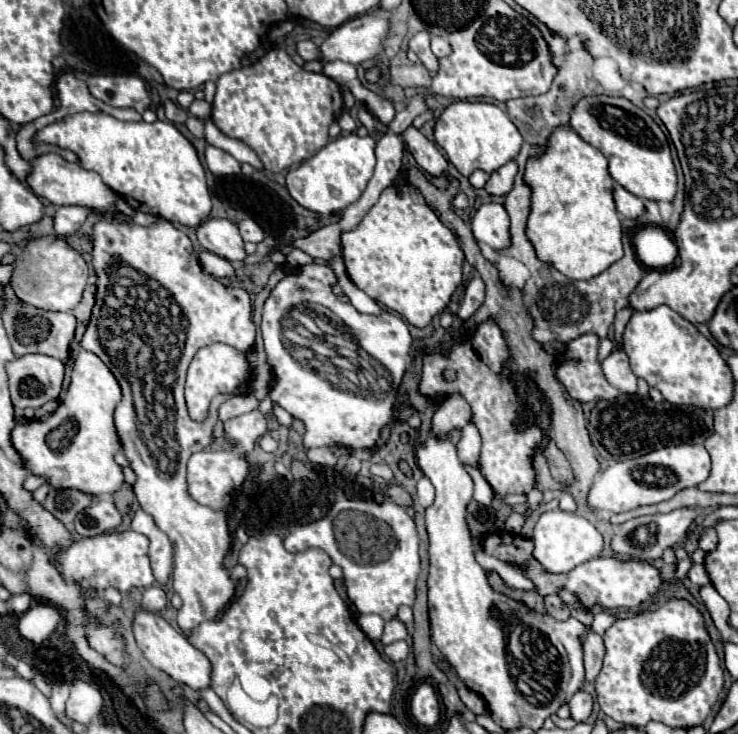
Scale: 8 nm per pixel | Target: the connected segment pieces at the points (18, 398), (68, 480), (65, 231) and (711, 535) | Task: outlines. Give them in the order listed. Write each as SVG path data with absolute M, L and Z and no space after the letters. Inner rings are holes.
M24 355L6 365L12 405L38 409L58 399L64 379L64 363L48 355Z
M78 349L74 357L72 381L66 389L64 401L44 423L18 423L10 441L24 467L38 477L46 477L52 489L78 489L86 495L114 495L124 483L120 465L114 461L114 453L120 451L116 443L116 429L112 427L112 415L120 401L120 385L104 363L90 351Z
M58 207L56 215L54 215L54 229L60 237L70 237L74 235L82 223L86 221L86 217L94 213L88 211L86 207Z
M710 527L710 529L704 529L702 535L700 535L700 549L702 549L704 553L710 553L710 551L716 549L716 545L718 545L718 535L716 535L716 531L714 531L712 527Z

